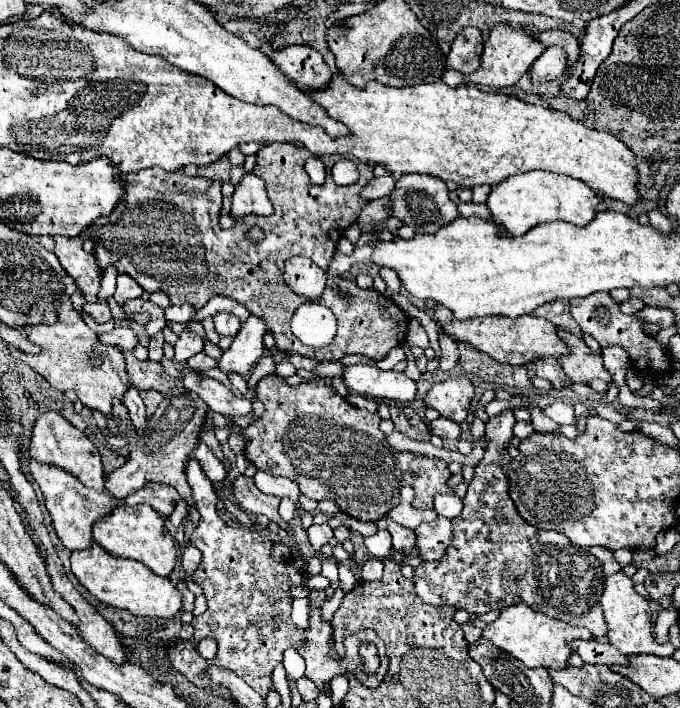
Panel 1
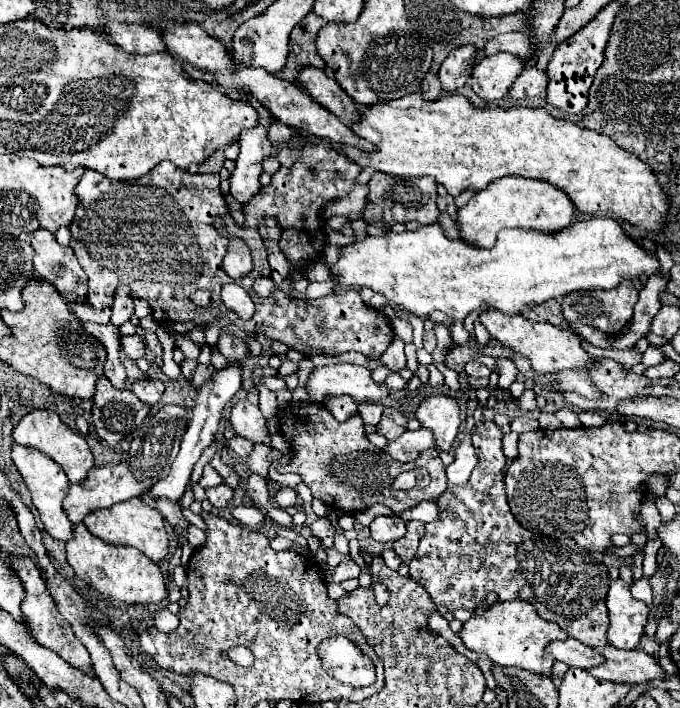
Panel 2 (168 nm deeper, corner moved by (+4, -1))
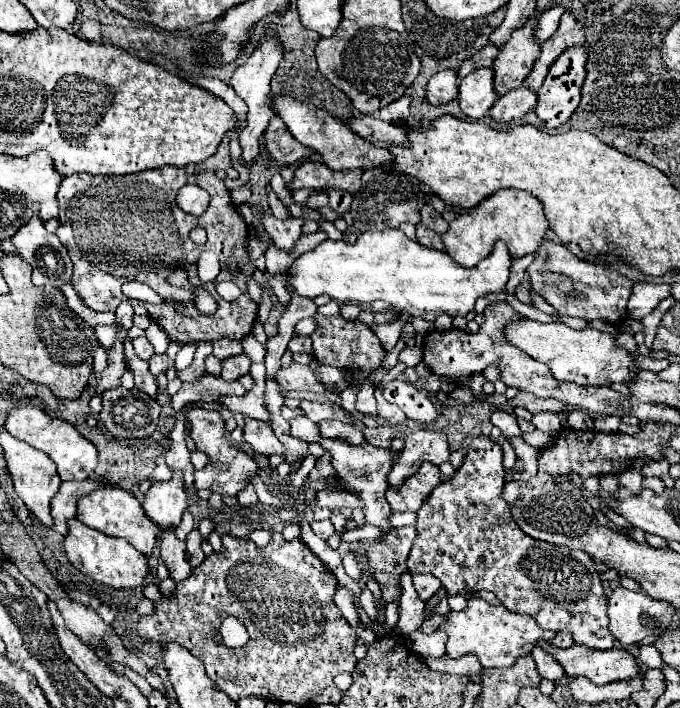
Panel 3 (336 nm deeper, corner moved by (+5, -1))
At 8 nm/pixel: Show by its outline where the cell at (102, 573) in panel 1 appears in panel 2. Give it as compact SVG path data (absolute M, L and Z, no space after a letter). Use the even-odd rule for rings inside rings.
M84 524L74 526L74 538L66 544L66 554L74 574L104 596L124 604L158 604L168 598L166 580L158 564L134 548L110 546L102 542L100 538L92 536Z

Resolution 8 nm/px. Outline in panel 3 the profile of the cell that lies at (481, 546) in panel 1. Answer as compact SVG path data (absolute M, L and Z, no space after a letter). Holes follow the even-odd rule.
M475 436L469 444L467 456L461 468L443 484L435 486L423 508L417 512L417 538L407 558L409 572L429 572L441 580L451 596L461 594L467 588L491 590L501 604L515 614L529 614L545 630L569 630L575 644L583 644L593 650L609 650L615 646L609 634L607 598L601 588L599 572L589 554L571 548L555 548L553 544L541 544L531 536L525 536L511 516L511 506L503 498L505 470L501 466L501 446L493 444L487 436Z

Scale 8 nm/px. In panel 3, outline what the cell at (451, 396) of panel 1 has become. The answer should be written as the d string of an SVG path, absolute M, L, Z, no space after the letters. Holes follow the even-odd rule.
M421 430L415 436L405 440L405 446L399 454L399 458L393 462L387 482L389 488L399 488L407 478L415 476L423 462L431 462L435 466L449 460L449 446L443 432L431 432Z

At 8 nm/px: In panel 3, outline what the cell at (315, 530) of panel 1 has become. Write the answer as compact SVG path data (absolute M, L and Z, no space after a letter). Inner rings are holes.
M313 520L313 522L311 522L311 528L313 528L313 532L315 532L319 538L323 538L323 540L327 540L327 538L335 532L335 528L333 528L333 524L331 524L329 520L323 520L323 522Z

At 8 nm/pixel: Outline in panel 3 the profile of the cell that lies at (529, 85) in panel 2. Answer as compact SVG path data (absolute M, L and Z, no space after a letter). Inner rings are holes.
M519 86L515 90L507 92L503 98L499 98L493 104L489 116L499 124L507 124L515 118L521 118L525 112L533 110L535 104L537 104L537 94L529 92L529 88Z

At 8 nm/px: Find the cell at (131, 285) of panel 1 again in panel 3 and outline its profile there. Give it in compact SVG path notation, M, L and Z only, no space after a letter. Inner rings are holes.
M123 302L115 314L117 314L117 324L121 324L125 330L133 326L133 306L129 302Z

